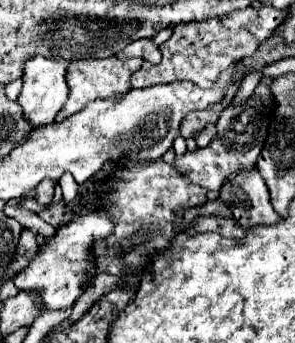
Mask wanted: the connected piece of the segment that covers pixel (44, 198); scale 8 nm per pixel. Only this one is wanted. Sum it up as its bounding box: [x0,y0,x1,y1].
[35,179,55,205]

